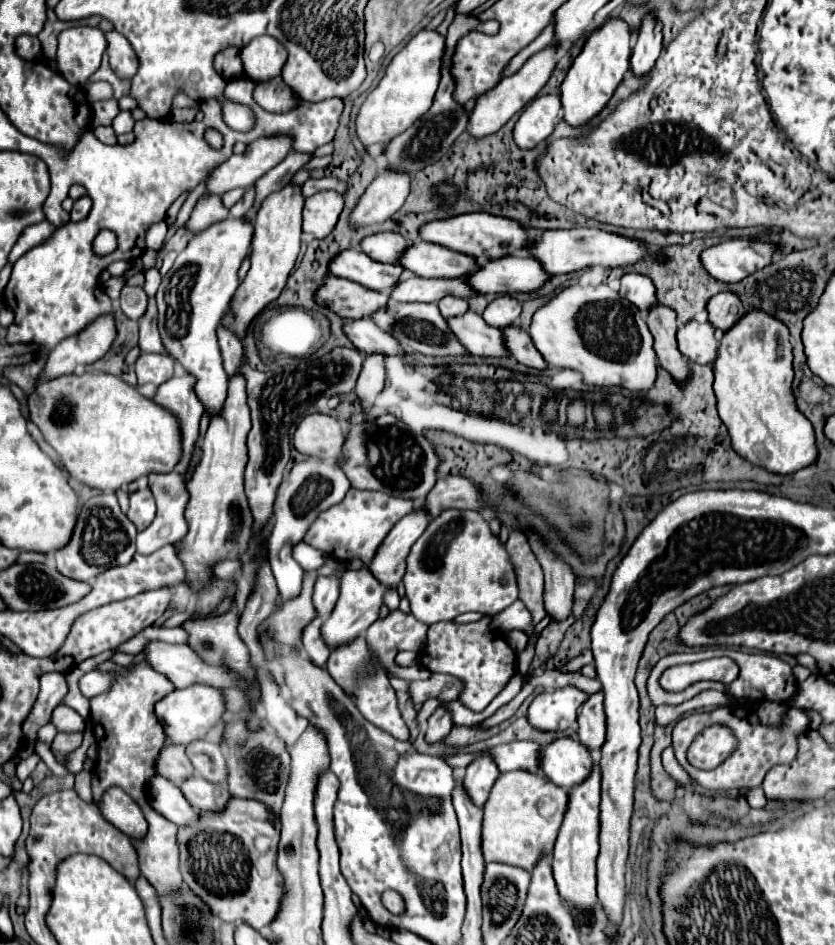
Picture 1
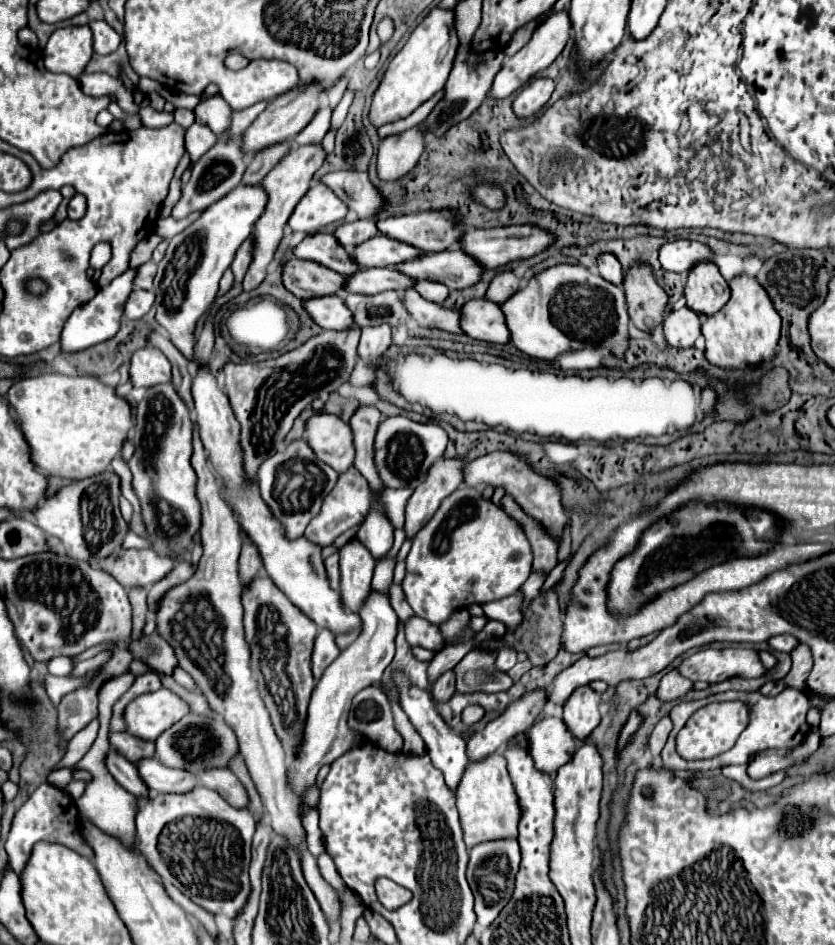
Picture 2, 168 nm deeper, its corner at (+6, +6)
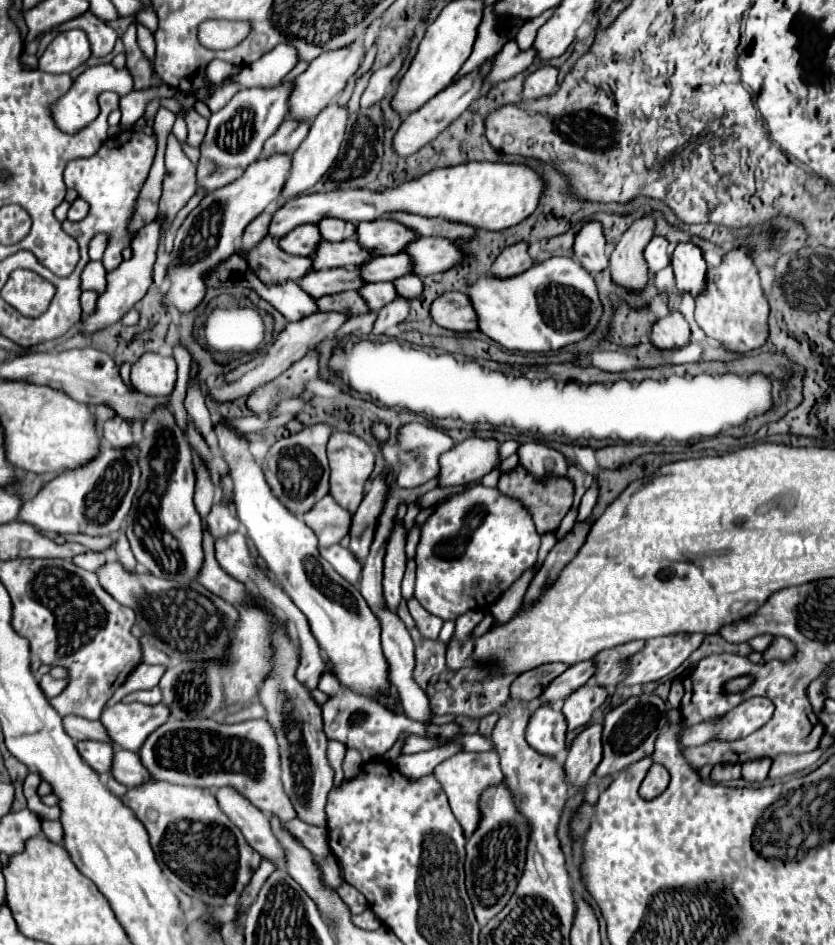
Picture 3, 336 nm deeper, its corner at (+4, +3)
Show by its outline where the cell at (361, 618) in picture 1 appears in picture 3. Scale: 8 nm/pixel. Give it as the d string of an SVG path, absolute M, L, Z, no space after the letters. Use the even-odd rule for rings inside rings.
M380 474L378 478L374 478L374 482L370 484L362 504L358 506L356 514L352 516L352 528L350 528L350 552L360 560L360 564L364 564L368 552L370 552L370 544L374 538L374 528L376 528L376 520L380 516L382 504L384 504L384 496L388 490L388 482L384 480L384 476Z

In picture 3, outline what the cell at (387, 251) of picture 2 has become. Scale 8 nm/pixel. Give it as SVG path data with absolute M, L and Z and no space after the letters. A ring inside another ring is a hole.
M322 240L314 260L314 270L326 270L326 268L356 268L360 264L366 264L372 260L372 252L364 252L356 240L344 240L344 242L326 242Z

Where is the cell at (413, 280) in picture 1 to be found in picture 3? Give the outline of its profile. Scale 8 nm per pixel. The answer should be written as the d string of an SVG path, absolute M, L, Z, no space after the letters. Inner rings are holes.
M332 268L332 270L312 270L300 280L302 290L306 290L310 296L328 296L336 292L348 292L348 290L360 290L366 284L366 280L360 280L360 270L348 270L348 268Z

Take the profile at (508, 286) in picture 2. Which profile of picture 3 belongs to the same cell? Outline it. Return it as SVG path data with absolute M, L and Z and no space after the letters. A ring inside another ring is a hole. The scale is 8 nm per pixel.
M518 242L510 248L506 248L496 262L490 268L490 274L494 278L512 278L518 276L522 272L526 272L532 266L532 258L528 256L528 244L526 242Z

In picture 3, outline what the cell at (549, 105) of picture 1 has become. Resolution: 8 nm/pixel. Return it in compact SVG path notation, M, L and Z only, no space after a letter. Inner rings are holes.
M542 66L536 72L532 72L524 82L524 100L538 100L544 96L550 96L556 90L556 76L558 70L552 66Z

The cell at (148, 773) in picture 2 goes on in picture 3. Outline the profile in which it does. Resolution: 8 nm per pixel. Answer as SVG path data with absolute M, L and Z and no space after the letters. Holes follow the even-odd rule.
M122 748L114 750L112 776L128 788L136 788L138 784L146 784L146 780L152 780L148 776L148 770L144 770L144 766L140 764L140 754Z

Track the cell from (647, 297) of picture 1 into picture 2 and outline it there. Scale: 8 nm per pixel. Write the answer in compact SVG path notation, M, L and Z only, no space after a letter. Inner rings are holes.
M602 253L596 263L598 263L600 275L602 275L606 281L610 281L610 283L614 283L614 285L620 285L620 283L622 283L624 269L622 269L622 265L618 263L618 259L616 259L612 253Z

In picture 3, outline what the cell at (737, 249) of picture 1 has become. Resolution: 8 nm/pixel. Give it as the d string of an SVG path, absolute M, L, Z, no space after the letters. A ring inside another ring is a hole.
M652 236L650 244L646 246L644 250L644 258L648 262L648 268L652 274L660 272L662 268L670 266L672 264L672 254L668 250L668 242L666 238L660 238L660 236Z

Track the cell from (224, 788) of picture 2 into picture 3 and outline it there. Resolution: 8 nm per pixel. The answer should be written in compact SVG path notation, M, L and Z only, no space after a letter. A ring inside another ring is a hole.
M232 786L216 790L216 800L222 812L242 830L248 844L258 850L260 856L274 860L276 868L284 868L284 854L270 830L268 816L260 812L260 808L256 808L250 800L244 800L244 796L240 796L240 792L236 792Z

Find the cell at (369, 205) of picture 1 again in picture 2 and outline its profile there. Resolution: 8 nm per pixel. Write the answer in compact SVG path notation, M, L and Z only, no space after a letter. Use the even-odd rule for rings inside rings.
M424 127L412 129L382 139L378 149L378 175L382 181L396 181L406 175L420 159L424 151Z

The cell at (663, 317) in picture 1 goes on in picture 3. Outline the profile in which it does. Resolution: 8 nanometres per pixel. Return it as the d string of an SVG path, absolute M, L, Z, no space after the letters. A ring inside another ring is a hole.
M646 214L626 230L626 234L620 238L610 254L612 282L632 294L642 292L648 284L650 270L644 260L644 244L648 244L650 236L654 236L652 228L654 216Z

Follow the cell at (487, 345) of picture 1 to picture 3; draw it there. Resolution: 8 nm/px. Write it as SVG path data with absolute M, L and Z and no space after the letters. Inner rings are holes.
M378 282L378 284L366 284L360 294L364 296L364 300L368 300L368 306L378 312L380 308L384 308L384 304L390 304L392 300L396 300L398 292L396 286L392 282Z

